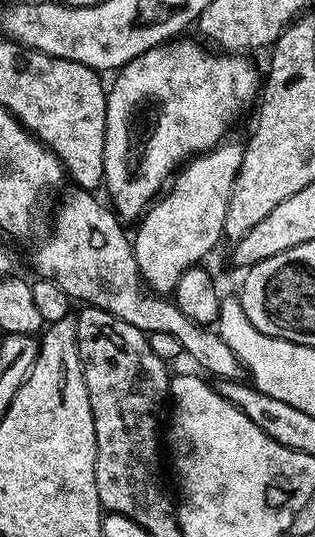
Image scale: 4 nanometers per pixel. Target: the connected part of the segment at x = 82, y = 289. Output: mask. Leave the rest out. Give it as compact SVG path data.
M73 193L77 194L69 194L62 200L53 218L53 231L33 250L36 273L59 284L70 300L77 301L78 298L85 306L111 312L119 316L119 320L127 320L127 324L145 331L146 335L170 333L175 340L179 340L184 357L198 362L206 375L214 374L214 379L223 382L238 381L243 374L239 356L235 356L235 352L223 344L216 329L200 326L195 320L183 316L176 302L153 293L142 282L130 235L125 235L121 227L124 225L116 213L92 193Z

